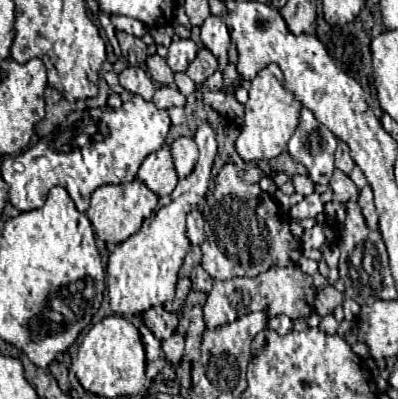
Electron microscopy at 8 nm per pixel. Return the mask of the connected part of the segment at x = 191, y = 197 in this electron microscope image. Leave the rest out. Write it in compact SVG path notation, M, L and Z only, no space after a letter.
M202 124L194 136L200 158L190 176L182 178L174 192L170 194L170 202L154 212L148 220L142 222L142 228L132 234L128 240L116 246L116 250L108 258L108 294L110 294L110 308L120 316L136 316L146 312L148 308L162 306L174 300L174 288L178 280L178 270L182 268L184 256L190 250L190 240L186 238L186 214L196 210L198 204L204 200L208 184L210 184L210 170L216 156L216 138L210 124Z

